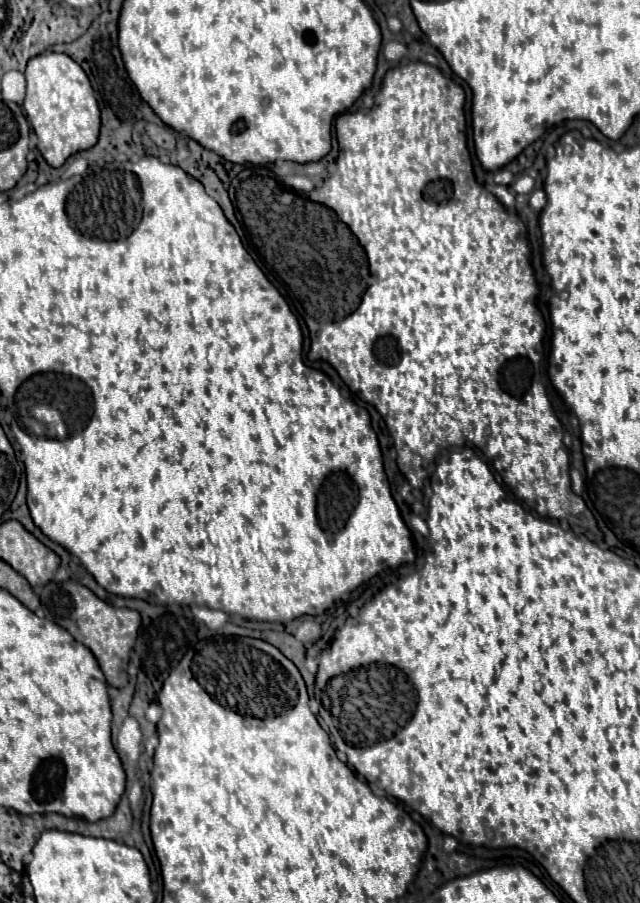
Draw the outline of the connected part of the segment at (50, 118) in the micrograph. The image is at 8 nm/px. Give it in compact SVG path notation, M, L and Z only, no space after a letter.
M46 52L30 58L24 72L26 95L23 109L38 136L38 150L54 168L62 166L72 154L88 150L98 142L100 110L86 72L66 54Z

